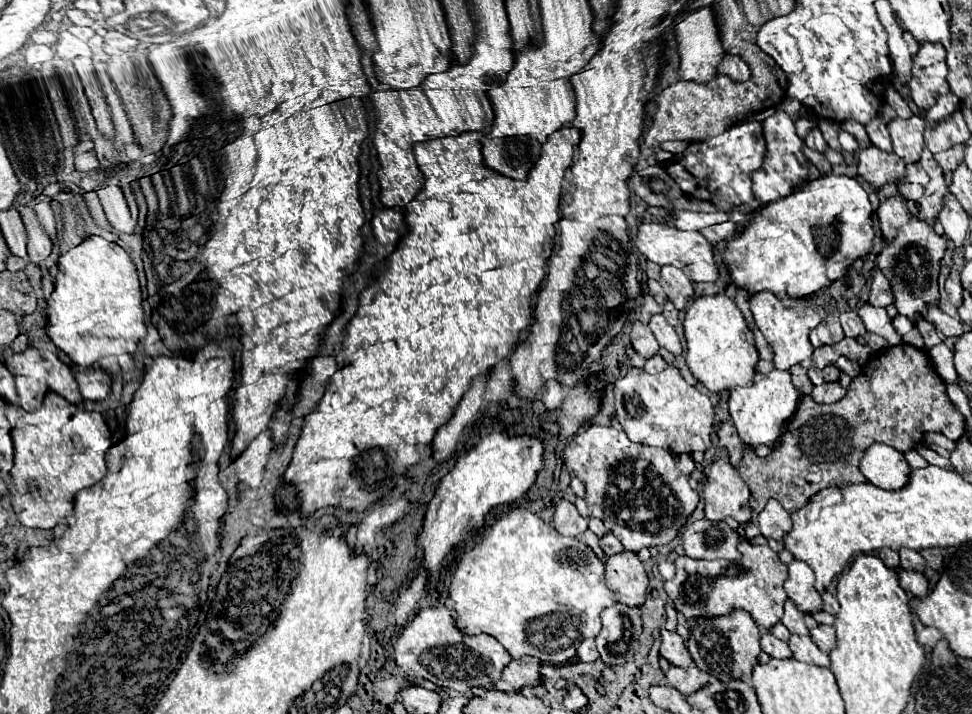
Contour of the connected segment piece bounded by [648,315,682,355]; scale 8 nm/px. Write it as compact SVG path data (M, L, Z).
M654 315L648 323L648 327L652 329L656 341L660 343L660 347L666 347L672 355L680 355L682 353L682 345L680 345L680 339L674 331L672 325L668 325L668 321L664 319L664 315Z

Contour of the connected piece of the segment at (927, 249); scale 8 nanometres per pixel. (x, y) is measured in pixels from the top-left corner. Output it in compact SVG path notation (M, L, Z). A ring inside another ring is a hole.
M910 215L910 221L900 227L894 241L886 243L886 247L880 251L876 259L878 269L892 285L894 305L898 313L908 317L910 321L916 321L918 317L926 317L928 307L938 305L940 301L938 273L940 273L940 259L944 257L946 251L946 243L948 239L944 235L938 235L928 221Z

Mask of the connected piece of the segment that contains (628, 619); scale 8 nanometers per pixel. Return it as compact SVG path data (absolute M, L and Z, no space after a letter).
M614 603L602 613L602 631L596 637L600 659L606 665L622 665L638 651L638 637L642 633L642 619L638 607Z

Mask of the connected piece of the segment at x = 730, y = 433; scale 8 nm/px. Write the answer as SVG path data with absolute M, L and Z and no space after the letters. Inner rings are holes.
M728 421L728 423L722 423L722 427L718 429L718 445L728 449L732 465L738 465L738 463L740 463L740 459L742 459L742 447L744 447L744 443L740 441L740 437L738 437L738 431L736 431L734 423L730 423L730 421Z

